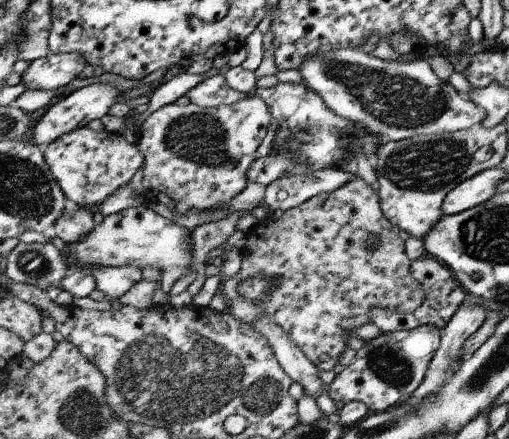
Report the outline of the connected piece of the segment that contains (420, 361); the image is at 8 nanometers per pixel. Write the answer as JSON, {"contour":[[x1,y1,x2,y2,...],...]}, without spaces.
{"contour":[[420,325,410,330,380,332,377,338,356,350,354,362,338,368,326,394,334,402,363,402,370,413,382,412,400,404,414,392,424,378,430,359,439,345,441,331,432,325]]}

